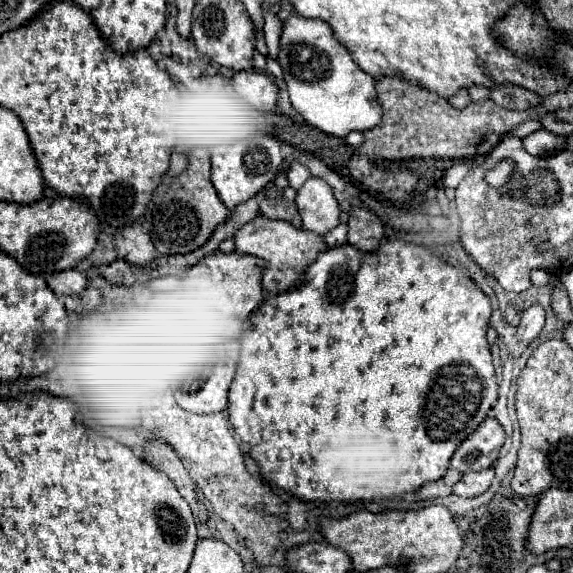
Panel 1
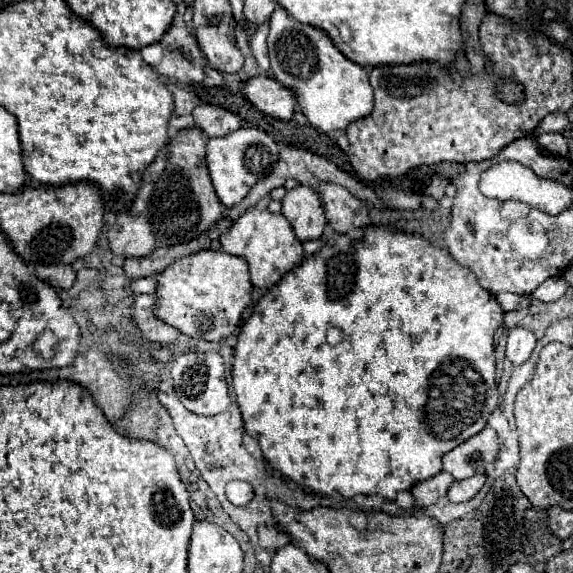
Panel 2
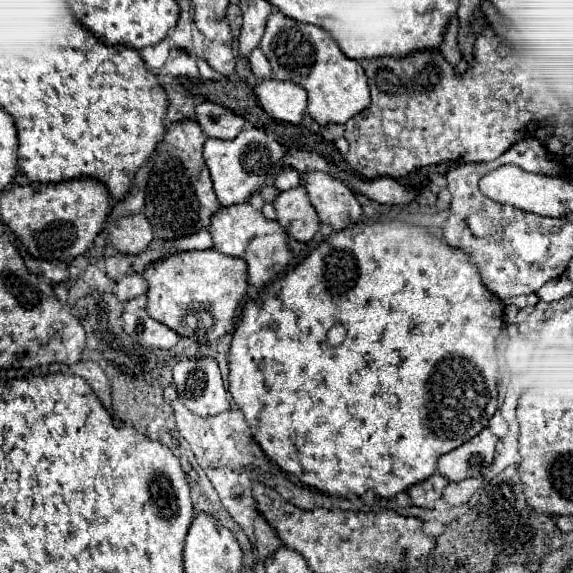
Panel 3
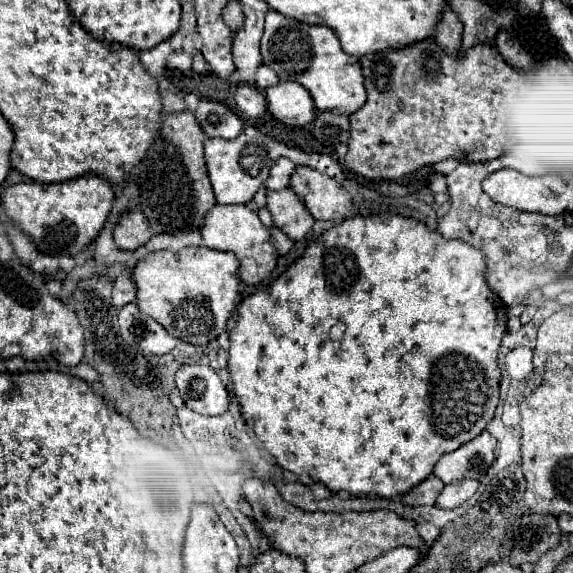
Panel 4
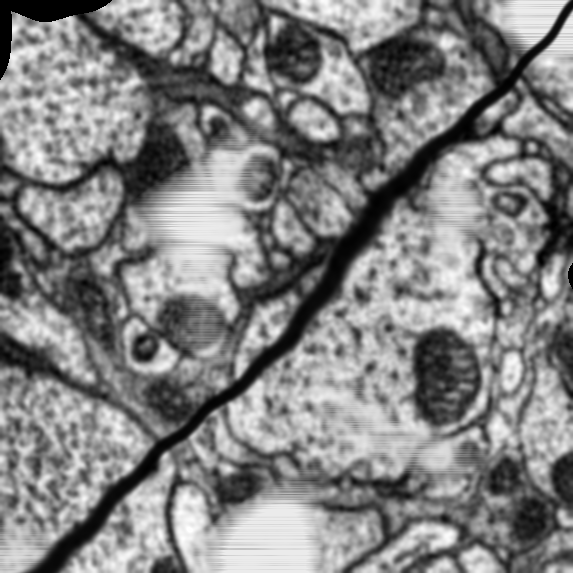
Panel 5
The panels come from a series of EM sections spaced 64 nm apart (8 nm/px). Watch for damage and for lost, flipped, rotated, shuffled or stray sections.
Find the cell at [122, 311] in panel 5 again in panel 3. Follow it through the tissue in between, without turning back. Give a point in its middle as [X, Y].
[130, 286]

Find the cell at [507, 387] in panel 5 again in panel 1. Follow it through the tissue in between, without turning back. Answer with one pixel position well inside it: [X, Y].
[534, 317]

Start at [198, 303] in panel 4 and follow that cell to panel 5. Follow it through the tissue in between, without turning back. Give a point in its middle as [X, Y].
[184, 291]

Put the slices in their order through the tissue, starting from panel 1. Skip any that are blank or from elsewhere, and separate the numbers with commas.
1, 2, 3, 4, 5

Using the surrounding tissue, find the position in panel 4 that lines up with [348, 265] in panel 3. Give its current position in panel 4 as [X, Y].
[348, 265]

